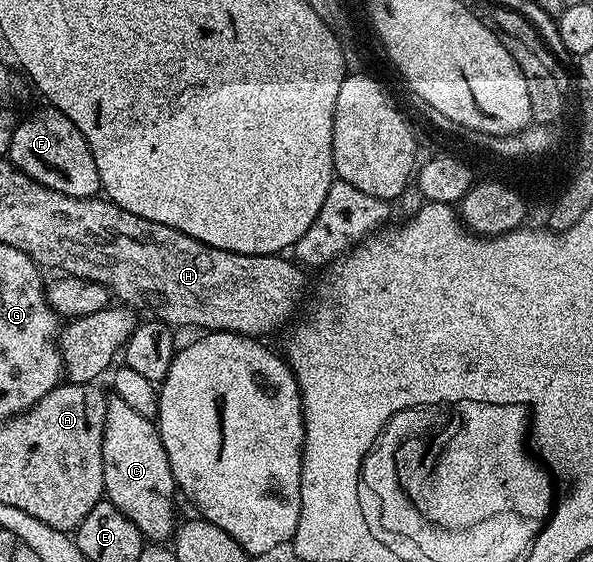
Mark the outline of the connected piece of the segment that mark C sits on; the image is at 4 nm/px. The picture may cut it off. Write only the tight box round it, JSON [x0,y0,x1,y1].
[102,396,176,543]

